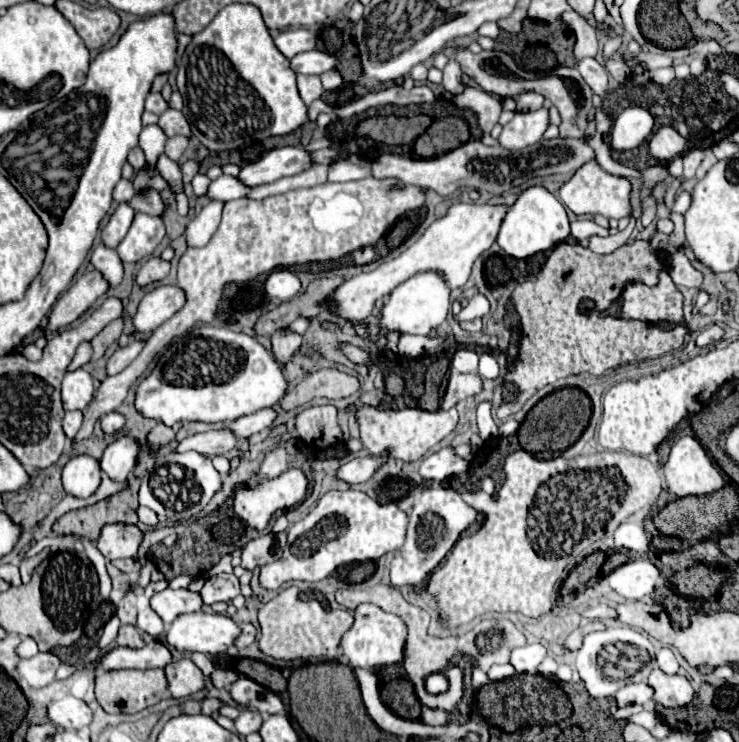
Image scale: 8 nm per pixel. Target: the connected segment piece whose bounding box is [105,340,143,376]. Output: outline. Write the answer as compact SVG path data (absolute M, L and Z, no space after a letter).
M135 340L135 342L131 342L129 346L119 348L117 352L113 352L113 356L109 358L107 368L105 368L107 376L115 376L115 374L123 372L123 370L125 370L125 368L135 360L135 358L137 358L137 354L141 352L141 348L143 348L143 342Z

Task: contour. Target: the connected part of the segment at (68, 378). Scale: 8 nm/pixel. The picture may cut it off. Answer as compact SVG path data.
M75 370L65 374L61 396L63 396L63 408L65 410L85 410L87 404L93 400L93 380L85 370Z

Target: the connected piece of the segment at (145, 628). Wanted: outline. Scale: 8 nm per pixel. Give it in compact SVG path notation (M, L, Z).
M143 608L137 614L137 628L141 632L147 632L153 638L159 638L163 634L165 624L163 624L163 620L159 620L159 616L151 608Z

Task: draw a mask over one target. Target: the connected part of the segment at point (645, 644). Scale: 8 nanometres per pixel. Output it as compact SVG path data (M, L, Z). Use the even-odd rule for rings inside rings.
M629 626L607 628L603 632L591 632L585 636L575 664L587 692L593 698L611 698L625 684L647 682L647 676L655 668L655 648L643 634Z

